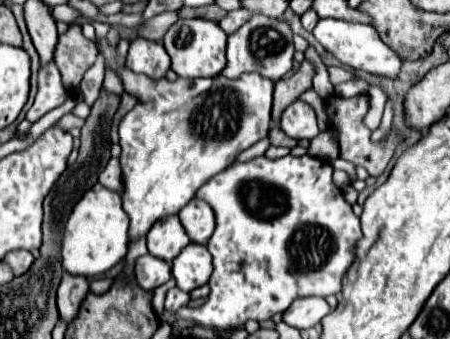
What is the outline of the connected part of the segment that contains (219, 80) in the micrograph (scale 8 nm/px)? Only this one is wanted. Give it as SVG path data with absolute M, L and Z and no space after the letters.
M106 37L96 39L106 65L120 77L124 91L136 97L136 107L126 113L122 119L120 133L120 167L122 167L122 201L124 211L130 217L130 241L138 241L146 237L148 229L162 217L178 215L178 211L190 203L204 181L224 171L234 163L236 155L254 145L256 141L268 135L270 127L270 109L272 109L272 91L274 83L270 79L260 77L258 73L244 73L240 79L232 81L224 75L216 75L210 79L148 79L146 75L136 75L128 67L118 67L118 51L116 45L110 45Z

